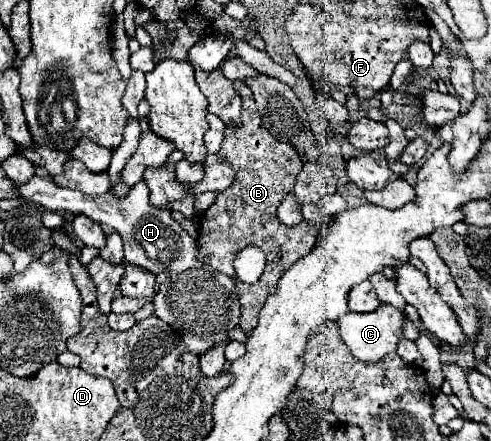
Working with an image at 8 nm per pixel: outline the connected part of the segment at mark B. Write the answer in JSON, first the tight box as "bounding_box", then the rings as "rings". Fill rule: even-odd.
{"bounding_box":[196,82,330,334],"rings":[[[234,82],[234,86],[242,94],[242,126],[226,134],[218,154],[222,160],[228,160],[234,166],[236,182],[216,198],[216,202],[206,210],[206,214],[202,214],[196,258],[198,262],[208,264],[234,280],[236,294],[240,300],[240,328],[246,334],[252,334],[252,330],[256,328],[258,312],[262,310],[266,298],[276,292],[280,276],[298,258],[306,256],[308,250],[312,250],[312,246],[316,246],[322,228],[330,218],[322,216],[318,222],[300,222],[292,228],[284,226],[278,220],[276,208],[292,192],[292,186],[296,184],[296,176],[302,170],[304,162],[290,144],[278,142],[264,128],[264,122],[254,106],[252,90],[242,82]],[[246,246],[258,246],[266,254],[266,270],[256,284],[240,282],[232,268],[234,256]]]}

